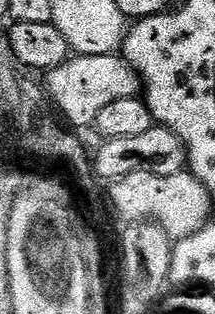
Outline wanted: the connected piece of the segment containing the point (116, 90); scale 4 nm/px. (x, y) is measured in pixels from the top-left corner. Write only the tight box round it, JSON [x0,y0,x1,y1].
[47,54,143,129]

